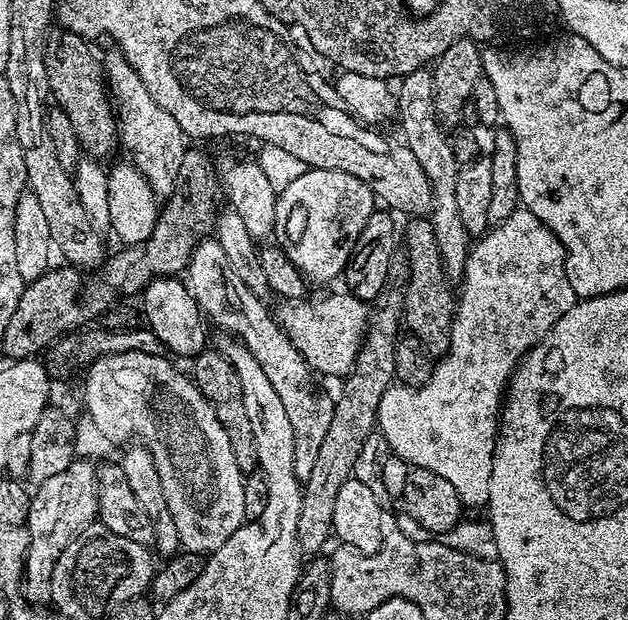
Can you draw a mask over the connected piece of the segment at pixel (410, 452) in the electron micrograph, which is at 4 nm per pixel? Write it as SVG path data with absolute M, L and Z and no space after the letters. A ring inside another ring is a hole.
M516 210L512 217L487 230L479 239L482 240L471 246L465 275L460 281L449 350L435 362L428 385L391 385L387 389L378 405L377 426L393 454L411 467L440 473L440 477L445 477L455 487L467 508L485 508L490 501L492 461L494 450L498 448L500 416L510 378L525 355L576 302L574 290L566 276L566 249L556 233L544 221L540 221L536 213Z

